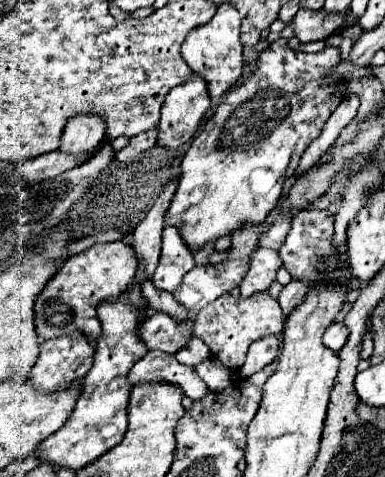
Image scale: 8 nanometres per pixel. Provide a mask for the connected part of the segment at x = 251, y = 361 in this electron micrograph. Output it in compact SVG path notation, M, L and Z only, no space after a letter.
M267 336L263 340L257 340L249 346L249 352L247 352L247 358L245 358L245 364L239 368L239 374L243 378L259 372L261 368L265 368L267 364L275 362L279 354L279 340L277 336Z

